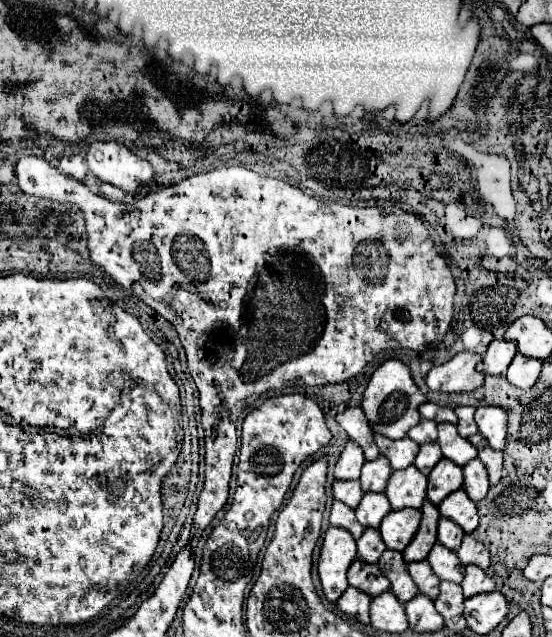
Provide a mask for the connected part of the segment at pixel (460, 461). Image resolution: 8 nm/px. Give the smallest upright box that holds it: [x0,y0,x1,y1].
[438,422,478,466]

